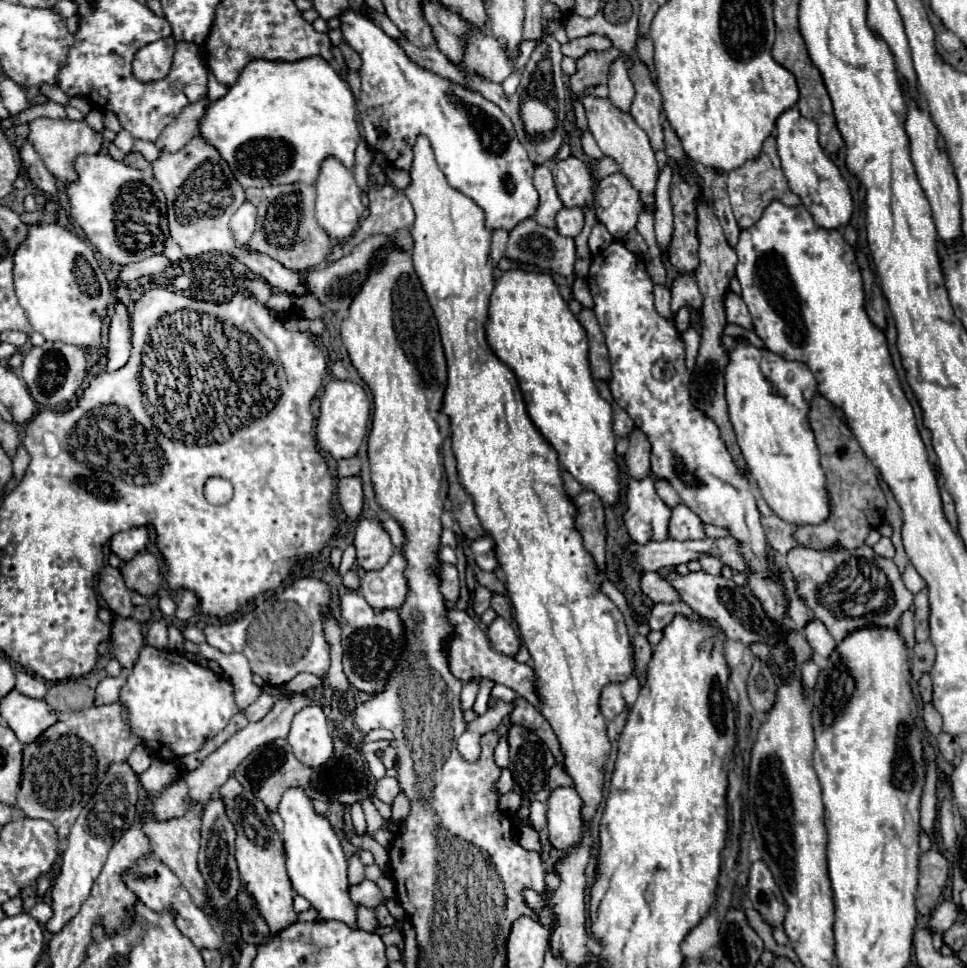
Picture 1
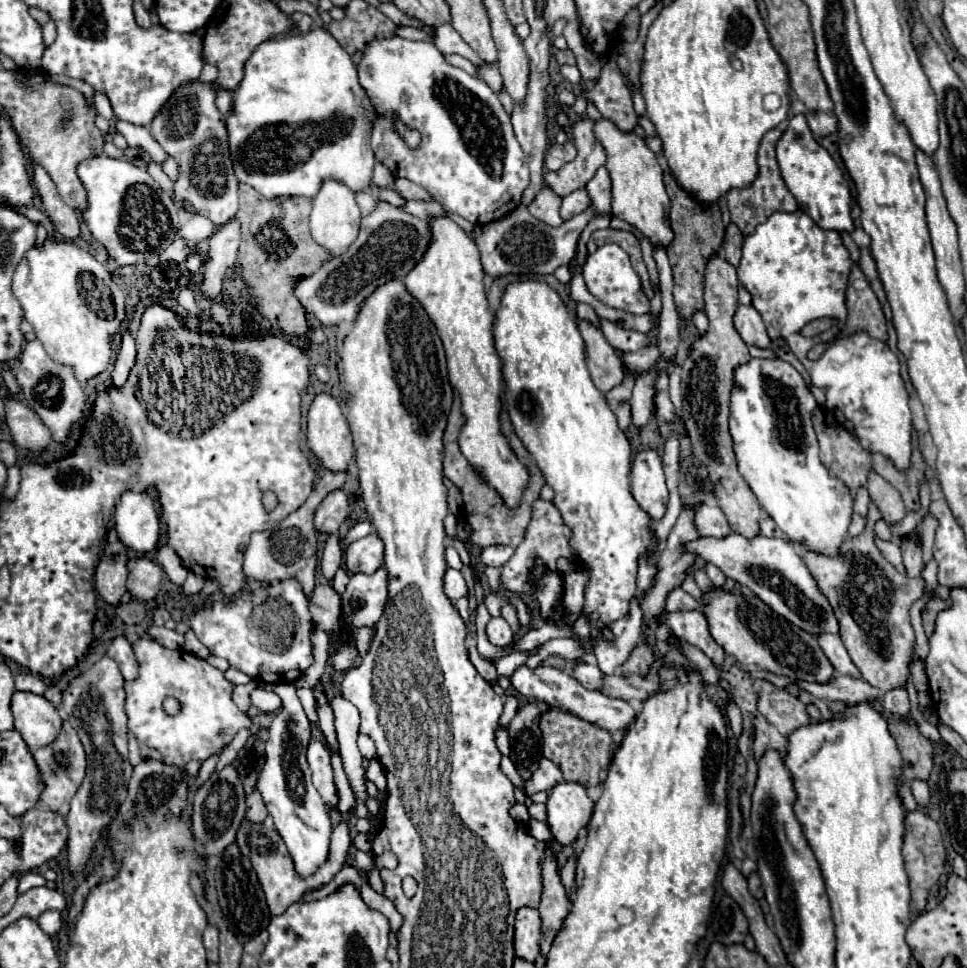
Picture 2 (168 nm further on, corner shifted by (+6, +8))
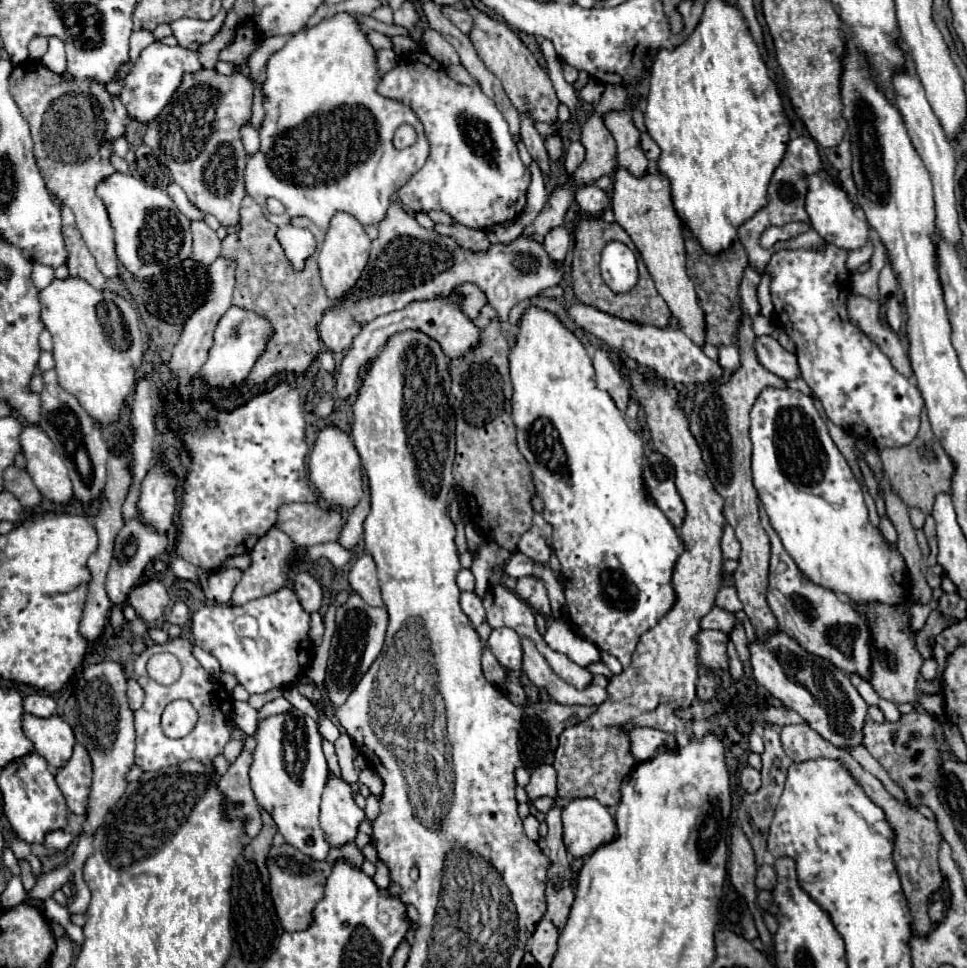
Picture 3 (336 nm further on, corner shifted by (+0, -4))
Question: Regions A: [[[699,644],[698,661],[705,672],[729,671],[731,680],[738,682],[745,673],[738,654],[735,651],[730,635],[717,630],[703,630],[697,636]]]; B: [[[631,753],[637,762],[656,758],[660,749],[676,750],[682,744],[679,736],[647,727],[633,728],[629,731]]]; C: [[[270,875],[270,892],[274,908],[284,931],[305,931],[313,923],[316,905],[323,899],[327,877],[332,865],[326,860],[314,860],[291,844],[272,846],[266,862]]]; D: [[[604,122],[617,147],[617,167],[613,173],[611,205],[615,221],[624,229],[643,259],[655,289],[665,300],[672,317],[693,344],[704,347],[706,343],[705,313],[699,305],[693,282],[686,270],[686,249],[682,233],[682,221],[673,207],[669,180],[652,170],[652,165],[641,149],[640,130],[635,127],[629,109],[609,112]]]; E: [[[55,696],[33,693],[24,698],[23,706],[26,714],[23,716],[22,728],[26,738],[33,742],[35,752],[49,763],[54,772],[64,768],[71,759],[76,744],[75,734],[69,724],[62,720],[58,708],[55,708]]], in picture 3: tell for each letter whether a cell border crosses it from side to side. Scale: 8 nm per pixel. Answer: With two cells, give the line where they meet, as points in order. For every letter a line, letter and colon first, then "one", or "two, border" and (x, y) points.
A: two, border (729, 640), (726, 649), (729, 670)
B: one
C: one
D: two, border (617, 167), (620, 166), (637, 177), (651, 171)
E: two, border (57, 712), (48, 718), (41, 718), (26, 713)

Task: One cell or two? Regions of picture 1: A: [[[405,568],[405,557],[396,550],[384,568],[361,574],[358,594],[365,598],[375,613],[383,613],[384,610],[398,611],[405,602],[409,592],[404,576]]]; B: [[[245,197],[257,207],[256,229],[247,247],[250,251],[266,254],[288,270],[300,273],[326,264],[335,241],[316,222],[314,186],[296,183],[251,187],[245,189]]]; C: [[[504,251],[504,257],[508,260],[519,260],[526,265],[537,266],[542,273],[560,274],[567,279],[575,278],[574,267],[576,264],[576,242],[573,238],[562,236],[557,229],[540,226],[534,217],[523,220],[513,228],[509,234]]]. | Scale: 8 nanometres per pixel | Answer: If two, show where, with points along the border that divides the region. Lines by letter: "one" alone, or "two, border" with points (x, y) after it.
A: one
B: one
C: one

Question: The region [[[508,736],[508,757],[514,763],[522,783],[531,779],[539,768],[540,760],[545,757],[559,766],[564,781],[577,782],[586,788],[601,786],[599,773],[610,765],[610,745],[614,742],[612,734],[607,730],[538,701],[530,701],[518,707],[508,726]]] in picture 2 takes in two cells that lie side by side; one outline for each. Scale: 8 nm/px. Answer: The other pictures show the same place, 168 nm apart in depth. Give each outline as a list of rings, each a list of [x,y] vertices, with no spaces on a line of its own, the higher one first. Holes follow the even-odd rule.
[[[530,701],[521,708],[518,707],[508,726],[510,738],[508,757],[514,763],[522,783],[531,779],[543,758],[543,739],[539,729],[539,719],[542,712],[549,707],[543,702]]]
[[[553,707],[542,712],[539,729],[543,739],[543,757],[559,766],[564,781],[577,782],[586,788],[601,786],[599,773],[610,765],[610,745],[614,742],[610,732]]]

